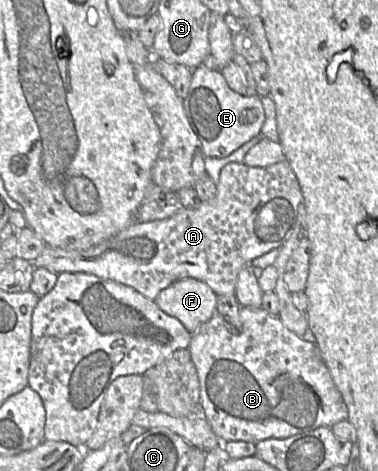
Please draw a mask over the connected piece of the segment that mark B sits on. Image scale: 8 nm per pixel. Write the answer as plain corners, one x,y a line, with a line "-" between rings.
241,306
239,317
242,322
242,329
239,334
231,333
223,323
222,316
215,311
212,318
202,324
198,330
192,334
192,339
188,347
191,354
191,361
194,363
200,382
200,403
202,415
210,423
212,430
223,442
246,441
257,444
269,438
288,438
302,432
307,432
320,426
332,427
335,423
347,419
348,410
344,400
336,388
331,374
321,356
316,342
306,341
290,331
281,321
278,315
271,315
262,307
250,308

